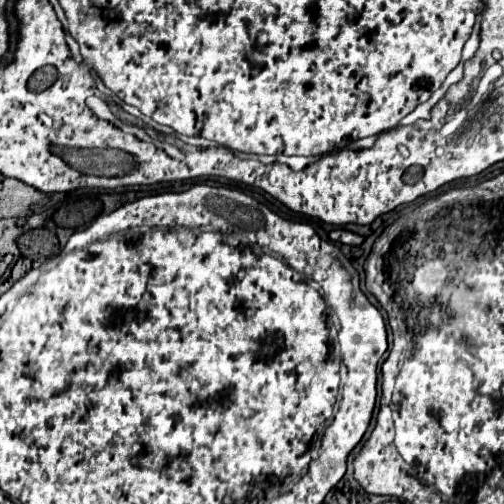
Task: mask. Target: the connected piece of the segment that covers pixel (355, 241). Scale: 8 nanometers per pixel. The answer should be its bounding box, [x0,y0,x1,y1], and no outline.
[330,229,364,245]

